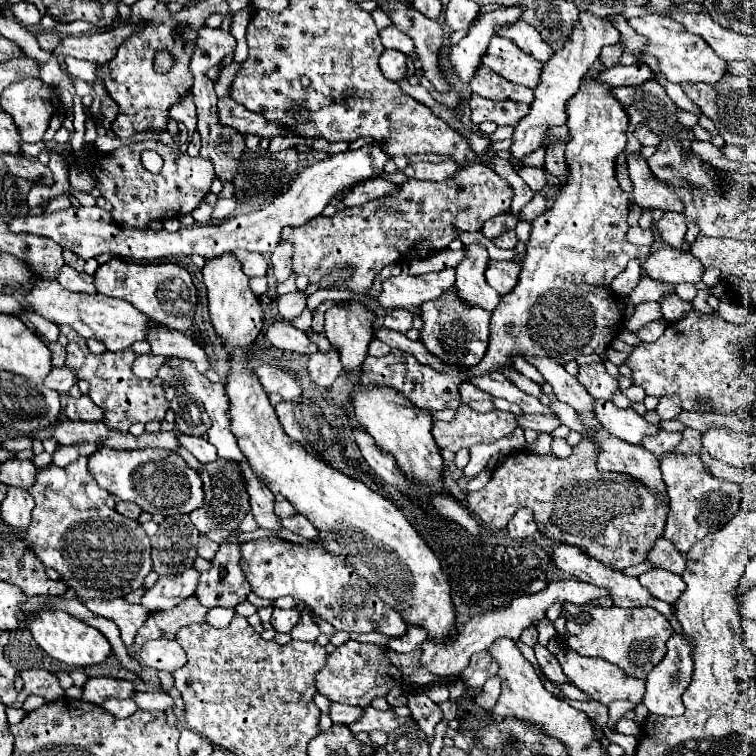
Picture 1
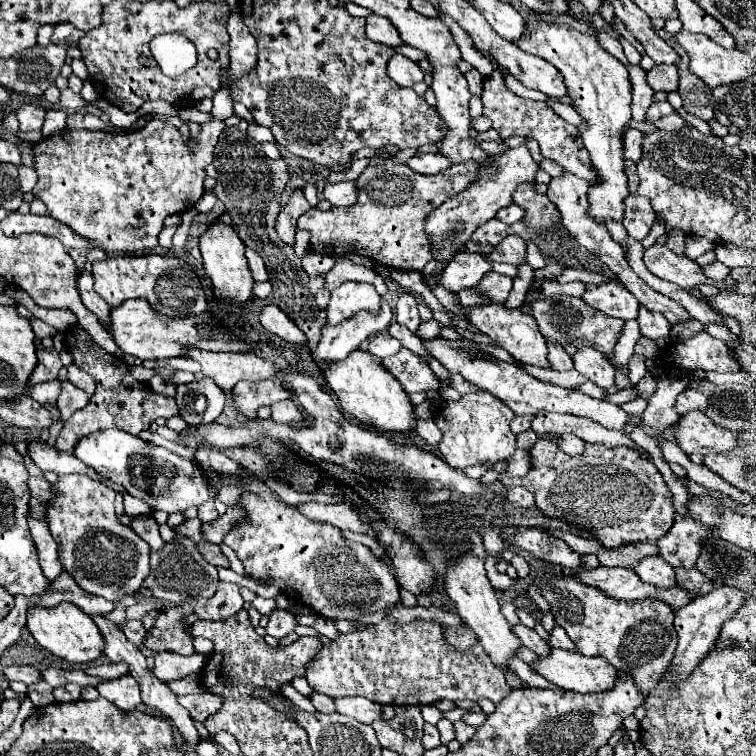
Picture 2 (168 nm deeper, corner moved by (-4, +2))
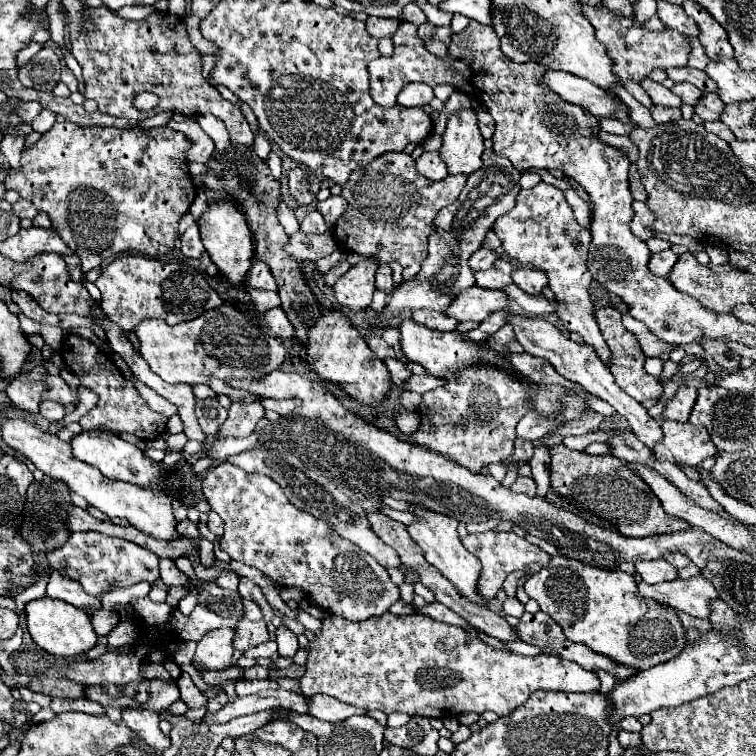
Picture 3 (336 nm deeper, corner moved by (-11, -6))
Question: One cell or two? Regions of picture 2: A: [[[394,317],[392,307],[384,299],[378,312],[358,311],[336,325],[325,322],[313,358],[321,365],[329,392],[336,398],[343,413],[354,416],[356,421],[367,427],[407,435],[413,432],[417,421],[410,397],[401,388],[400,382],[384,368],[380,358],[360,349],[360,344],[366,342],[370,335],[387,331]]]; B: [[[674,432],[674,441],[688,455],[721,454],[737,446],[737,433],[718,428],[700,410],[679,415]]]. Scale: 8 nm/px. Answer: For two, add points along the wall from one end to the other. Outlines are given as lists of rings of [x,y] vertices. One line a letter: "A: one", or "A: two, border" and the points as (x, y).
A: two, border (359, 349), (354, 349), (344, 359), (323, 361), (320, 364)
B: one

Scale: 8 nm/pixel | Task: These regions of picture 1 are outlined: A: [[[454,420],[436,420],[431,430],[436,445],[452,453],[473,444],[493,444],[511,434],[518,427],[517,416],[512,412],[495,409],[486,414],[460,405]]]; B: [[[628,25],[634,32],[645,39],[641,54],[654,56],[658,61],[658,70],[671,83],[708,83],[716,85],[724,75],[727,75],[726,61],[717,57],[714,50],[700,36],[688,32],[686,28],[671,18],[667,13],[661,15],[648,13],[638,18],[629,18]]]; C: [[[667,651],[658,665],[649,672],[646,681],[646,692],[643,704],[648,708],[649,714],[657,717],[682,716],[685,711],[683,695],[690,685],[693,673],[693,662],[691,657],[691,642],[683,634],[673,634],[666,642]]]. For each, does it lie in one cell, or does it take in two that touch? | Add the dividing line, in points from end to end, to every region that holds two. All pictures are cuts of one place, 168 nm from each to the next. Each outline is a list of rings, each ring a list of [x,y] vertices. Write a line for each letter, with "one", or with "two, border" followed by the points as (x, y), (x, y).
A: one
B: one
C: one

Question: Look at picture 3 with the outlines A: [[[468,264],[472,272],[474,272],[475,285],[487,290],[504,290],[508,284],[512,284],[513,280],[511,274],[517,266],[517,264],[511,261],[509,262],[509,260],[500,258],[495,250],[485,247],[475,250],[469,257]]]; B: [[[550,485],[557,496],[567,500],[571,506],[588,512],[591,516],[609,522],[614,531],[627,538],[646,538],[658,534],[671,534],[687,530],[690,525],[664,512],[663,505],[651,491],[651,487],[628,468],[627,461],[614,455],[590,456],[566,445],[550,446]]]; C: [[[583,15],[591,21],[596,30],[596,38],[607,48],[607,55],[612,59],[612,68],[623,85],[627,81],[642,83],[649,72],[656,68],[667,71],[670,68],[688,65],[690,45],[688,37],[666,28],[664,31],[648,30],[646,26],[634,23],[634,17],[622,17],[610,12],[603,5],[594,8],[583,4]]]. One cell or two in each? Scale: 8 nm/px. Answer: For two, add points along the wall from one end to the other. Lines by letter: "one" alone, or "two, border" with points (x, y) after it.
A: two, border (499, 258), (490, 267), (478, 269), (474, 273)
B: one
C: one

